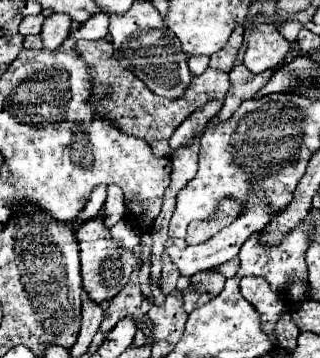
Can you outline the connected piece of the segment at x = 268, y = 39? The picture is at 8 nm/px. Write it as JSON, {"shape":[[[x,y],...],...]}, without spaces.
{"shape":[[[259,19],[251,29],[253,31],[249,35],[245,61],[243,61],[245,67],[251,69],[253,73],[261,73],[265,69],[283,63],[291,44],[279,34],[273,23],[265,23],[263,19]]]}

